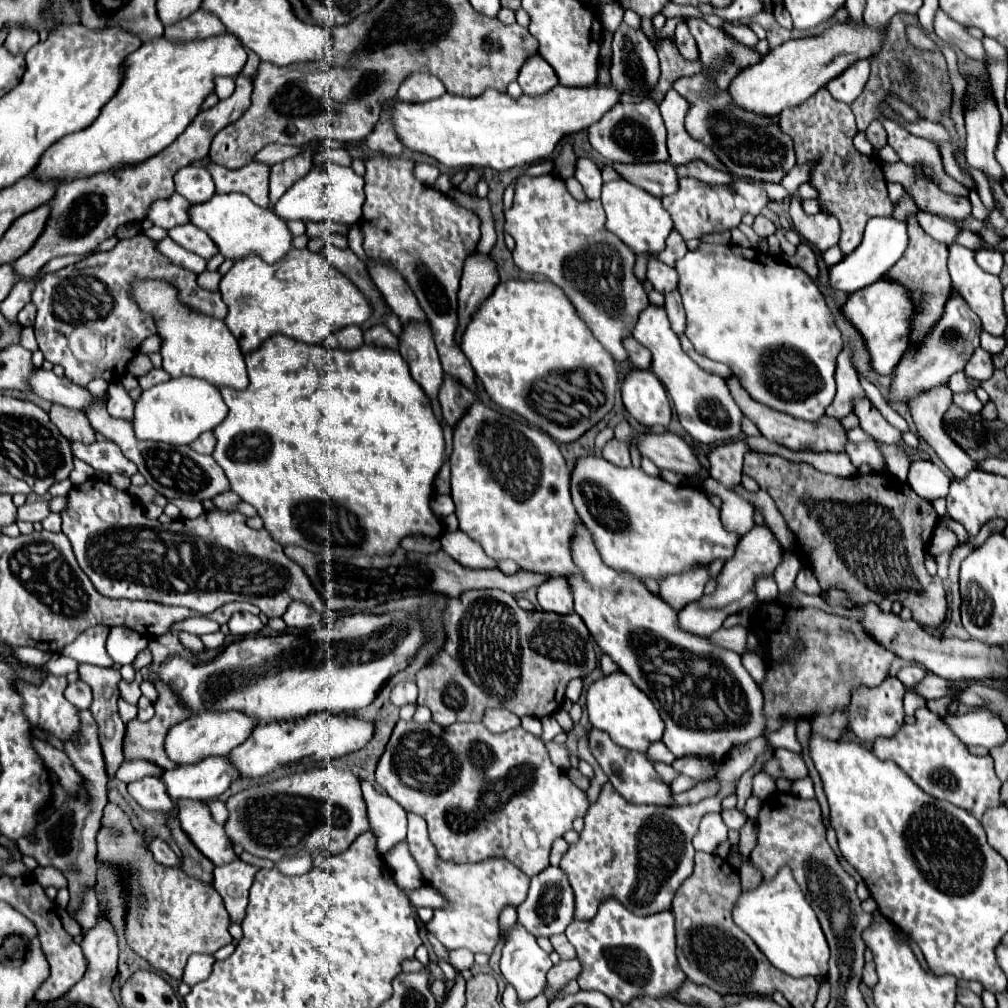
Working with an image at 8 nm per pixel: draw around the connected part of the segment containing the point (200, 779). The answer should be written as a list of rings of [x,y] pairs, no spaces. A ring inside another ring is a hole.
[[[205,758],[195,766],[179,766],[163,774],[167,794],[177,800],[209,800],[221,796],[235,780],[229,758]]]

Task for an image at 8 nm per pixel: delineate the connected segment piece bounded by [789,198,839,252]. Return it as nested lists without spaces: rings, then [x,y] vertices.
[[[791,198],[789,214],[793,220],[795,232],[803,240],[807,240],[813,248],[817,248],[819,252],[823,252],[839,242],[839,222],[835,216],[829,216],[825,212],[819,212],[815,216],[807,216],[801,210],[799,198]]]

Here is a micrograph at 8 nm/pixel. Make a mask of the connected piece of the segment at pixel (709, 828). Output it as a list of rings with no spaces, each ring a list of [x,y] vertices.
[[[717,812],[705,814],[701,820],[701,826],[699,826],[699,832],[693,838],[693,848],[715,854],[719,844],[723,844],[723,842],[727,842],[727,826],[721,820],[721,814],[717,814]]]

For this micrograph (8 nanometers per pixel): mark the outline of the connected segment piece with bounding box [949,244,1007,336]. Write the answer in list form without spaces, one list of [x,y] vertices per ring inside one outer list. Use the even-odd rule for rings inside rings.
[[[961,244],[949,246],[949,274],[953,280],[953,290],[957,294],[961,294],[967,300],[967,304],[977,312],[977,316],[983,322],[983,330],[993,334],[993,336],[1001,336],[1007,328],[1007,314],[1005,314],[1003,298],[1001,298],[999,278],[981,270],[979,264],[975,262],[975,252],[961,246]]]

